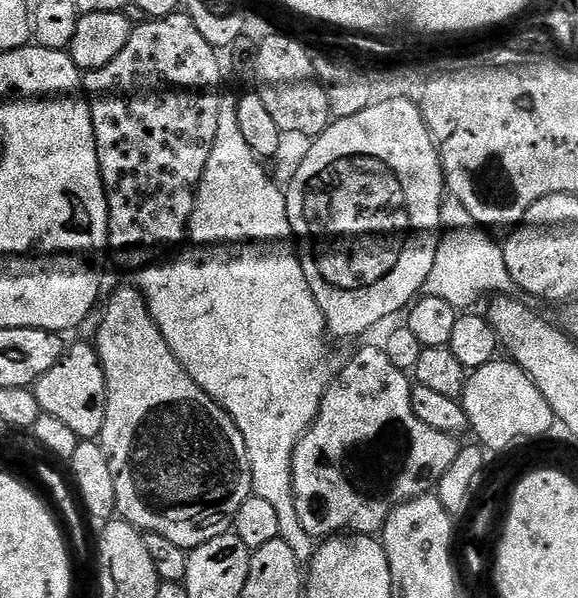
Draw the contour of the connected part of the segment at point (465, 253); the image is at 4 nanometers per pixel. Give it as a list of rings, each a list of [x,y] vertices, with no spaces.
[[[448,196],[440,205],[440,225],[452,231],[441,237],[436,255],[434,268],[430,268],[430,276],[426,276],[423,293],[438,296],[438,300],[446,300],[458,312],[467,311],[479,298],[489,296],[508,296],[514,287],[510,268],[506,268],[504,247],[499,241],[491,238],[491,233],[473,225],[470,212],[462,205],[462,200]]]

